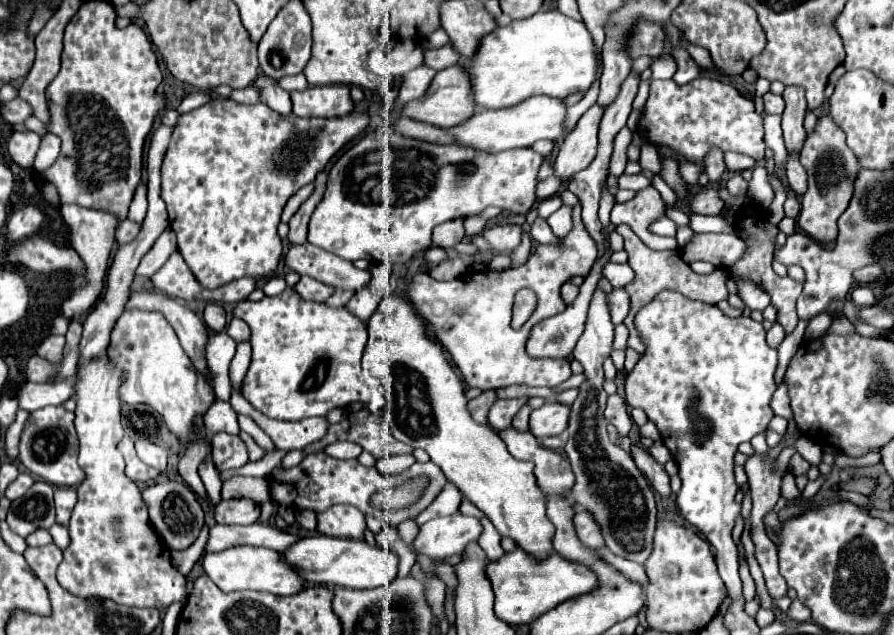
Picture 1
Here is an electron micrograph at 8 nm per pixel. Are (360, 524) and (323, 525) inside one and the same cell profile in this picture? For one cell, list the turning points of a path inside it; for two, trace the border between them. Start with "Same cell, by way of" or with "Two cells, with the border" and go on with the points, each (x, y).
Same cell, by way of (333, 532)

